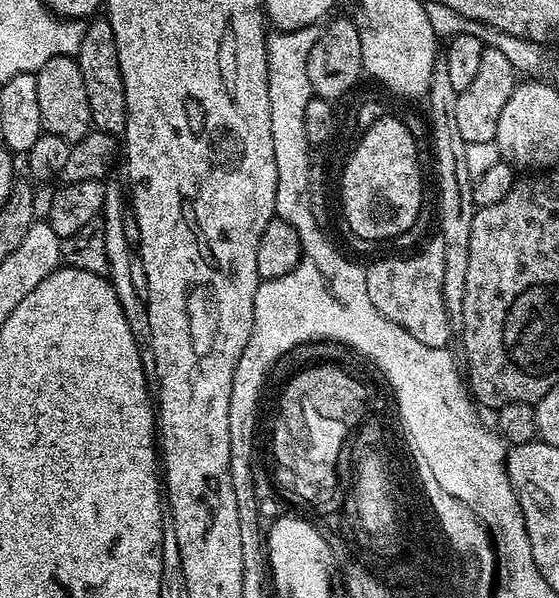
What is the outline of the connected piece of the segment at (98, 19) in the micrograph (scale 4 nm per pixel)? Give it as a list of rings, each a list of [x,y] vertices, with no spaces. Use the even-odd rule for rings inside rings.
[[[95,16],[87,22],[85,36],[81,36],[77,61],[81,76],[85,79],[85,96],[89,96],[92,127],[106,134],[122,136],[127,123],[125,84],[121,76],[121,64],[117,60],[117,40],[107,17]]]

